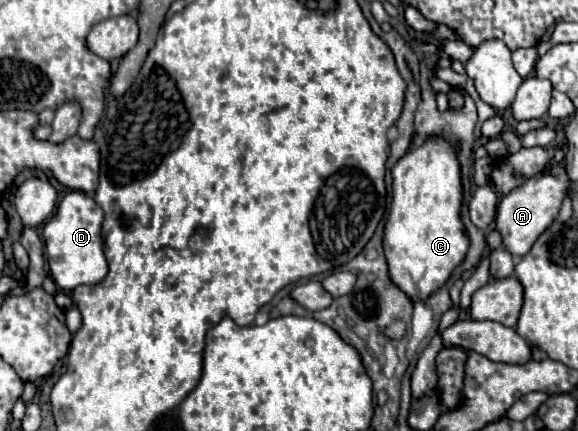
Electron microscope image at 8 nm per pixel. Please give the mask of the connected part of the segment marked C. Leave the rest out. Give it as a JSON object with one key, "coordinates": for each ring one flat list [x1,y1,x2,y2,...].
{"coordinates":[[430,138,422,142,418,148,408,150,408,154,392,168,392,208,384,228,384,254,390,280,394,280,394,284,398,284,398,288,402,288,402,292,406,292,412,302,422,302,440,286,444,286,452,270,464,260,468,252,468,234,458,216,460,202,462,184,456,146,446,144,446,140]]}

